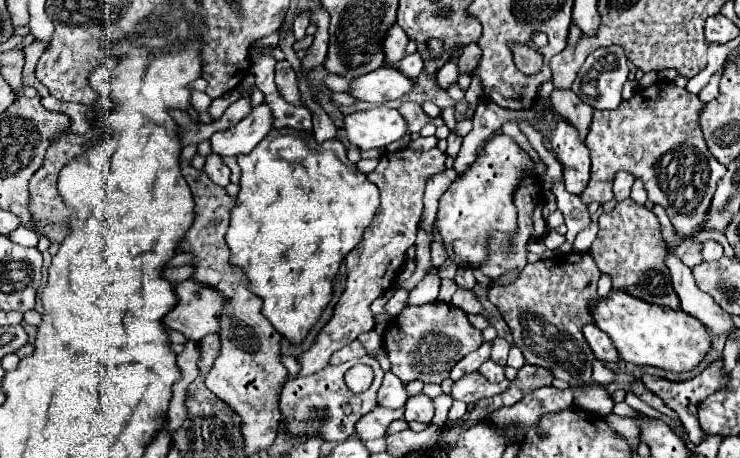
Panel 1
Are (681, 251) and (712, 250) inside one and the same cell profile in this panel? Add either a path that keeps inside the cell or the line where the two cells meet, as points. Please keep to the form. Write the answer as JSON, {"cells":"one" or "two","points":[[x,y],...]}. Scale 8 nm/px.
{"cells":"two","points":[[703,243],[701,251],[701,253],[703,254],[703,261]]}

